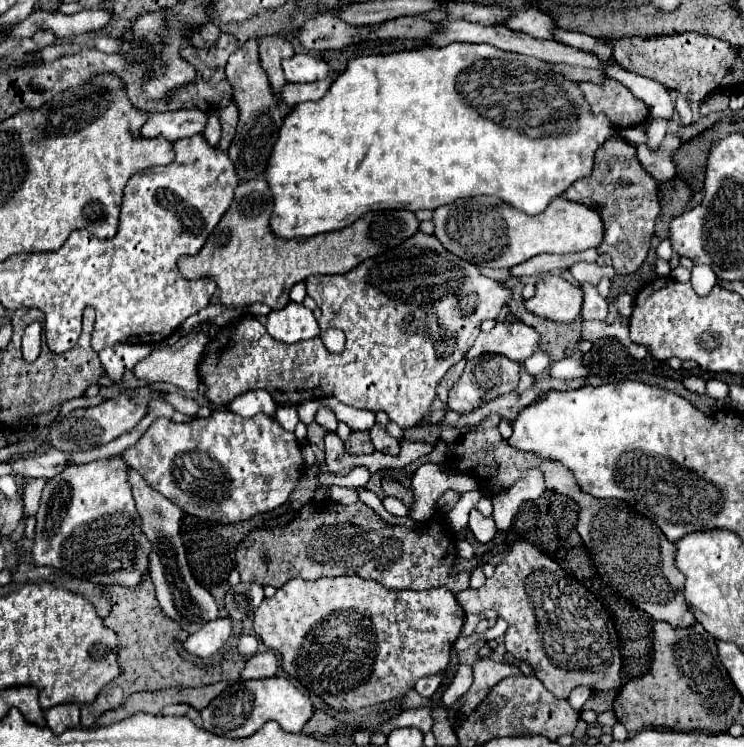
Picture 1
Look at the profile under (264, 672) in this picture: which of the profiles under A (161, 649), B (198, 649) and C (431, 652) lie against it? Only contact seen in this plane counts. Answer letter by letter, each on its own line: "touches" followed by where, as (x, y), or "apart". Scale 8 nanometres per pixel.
A: touches (242, 668)
B: apart
C: touches (273, 653)

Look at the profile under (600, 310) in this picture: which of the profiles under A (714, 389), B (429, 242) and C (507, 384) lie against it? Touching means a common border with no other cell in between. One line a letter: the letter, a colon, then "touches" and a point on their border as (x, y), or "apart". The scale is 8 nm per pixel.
A: apart
B: apart
C: apart

